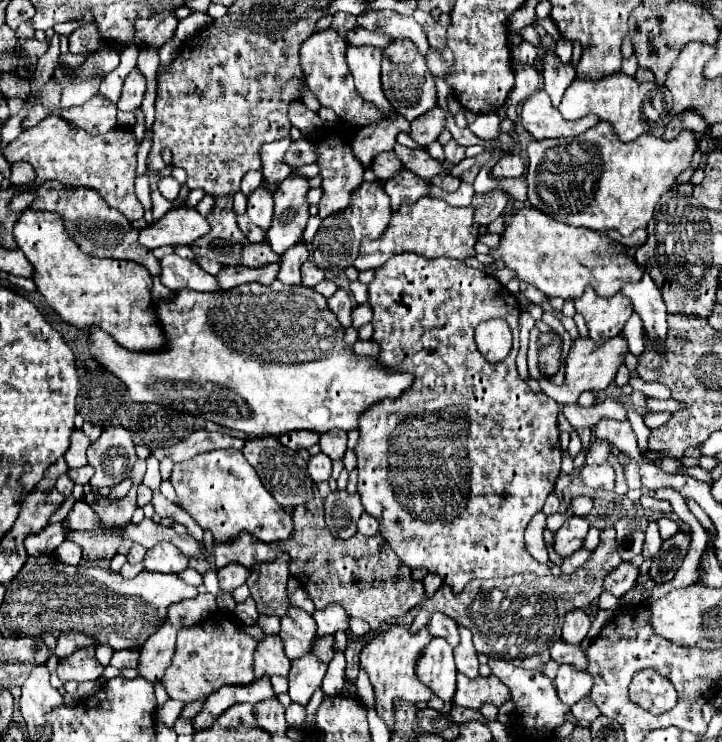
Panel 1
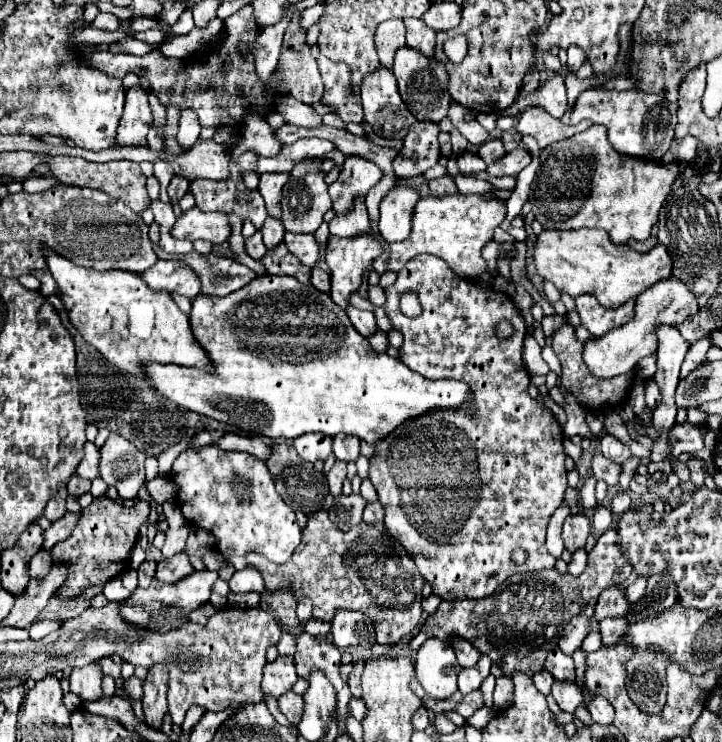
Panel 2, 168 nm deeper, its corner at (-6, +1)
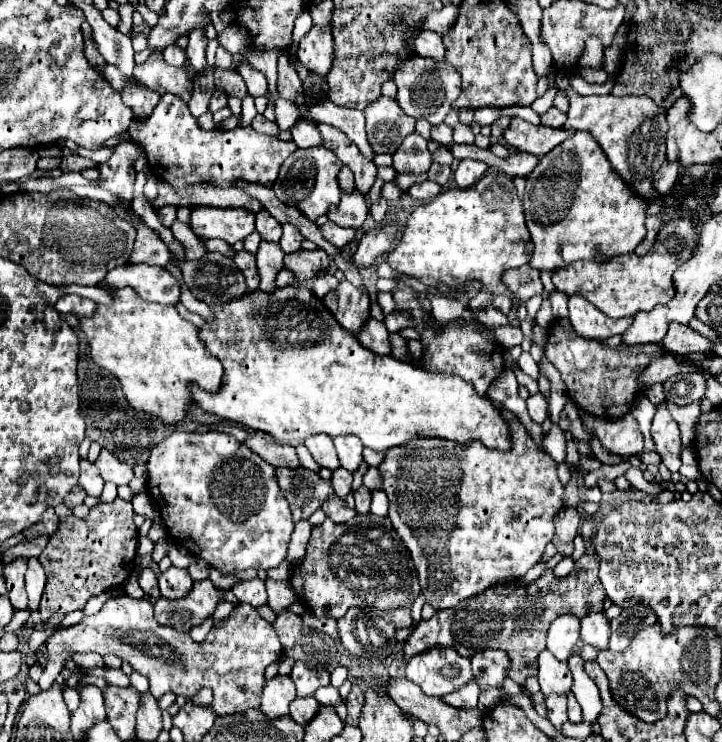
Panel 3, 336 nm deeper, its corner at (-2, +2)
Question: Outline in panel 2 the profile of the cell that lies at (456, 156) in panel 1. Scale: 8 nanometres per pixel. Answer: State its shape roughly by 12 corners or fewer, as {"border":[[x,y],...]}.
{"border":[[477,154],[457,158],[461,174],[483,172],[487,168]]}

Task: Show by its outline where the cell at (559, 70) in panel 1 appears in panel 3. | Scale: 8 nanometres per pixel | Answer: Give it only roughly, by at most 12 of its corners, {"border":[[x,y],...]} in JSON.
{"border":[[553,105],[543,113],[541,125],[563,127],[565,113]]}

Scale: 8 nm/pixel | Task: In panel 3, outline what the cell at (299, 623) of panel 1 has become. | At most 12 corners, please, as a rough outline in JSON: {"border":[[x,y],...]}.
{"border":[[297,661],[291,679],[299,697],[329,685],[329,671]]}

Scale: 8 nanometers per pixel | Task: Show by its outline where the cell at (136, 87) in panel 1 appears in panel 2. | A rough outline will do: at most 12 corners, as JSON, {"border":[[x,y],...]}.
{"border":[[127,90],[117,146],[147,146],[153,124],[147,92]]}

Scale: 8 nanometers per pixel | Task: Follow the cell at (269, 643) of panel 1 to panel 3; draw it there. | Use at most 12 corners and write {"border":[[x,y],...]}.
{"border":[[289,675],[265,681],[261,711],[271,717],[287,715],[295,697]]}

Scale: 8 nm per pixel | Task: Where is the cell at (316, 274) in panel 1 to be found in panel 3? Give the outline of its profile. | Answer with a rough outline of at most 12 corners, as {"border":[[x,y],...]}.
{"border":[[319,275],[313,293],[323,299],[337,287],[333,275]]}

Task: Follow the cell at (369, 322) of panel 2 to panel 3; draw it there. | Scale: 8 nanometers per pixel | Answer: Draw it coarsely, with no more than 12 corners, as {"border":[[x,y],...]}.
{"border":[[367,319],[357,331],[363,347],[389,355],[391,343],[385,325]]}

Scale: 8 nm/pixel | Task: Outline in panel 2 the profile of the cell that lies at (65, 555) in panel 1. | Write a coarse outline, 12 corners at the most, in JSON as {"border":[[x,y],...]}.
{"border":[[65,564],[51,566],[43,580],[31,580],[15,598],[13,628],[29,628],[67,578]]}

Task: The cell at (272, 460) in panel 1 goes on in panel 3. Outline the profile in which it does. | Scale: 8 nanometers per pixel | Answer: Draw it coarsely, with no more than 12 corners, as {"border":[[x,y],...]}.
{"border":[[277,467],[293,521],[309,519],[333,493],[305,467]]}

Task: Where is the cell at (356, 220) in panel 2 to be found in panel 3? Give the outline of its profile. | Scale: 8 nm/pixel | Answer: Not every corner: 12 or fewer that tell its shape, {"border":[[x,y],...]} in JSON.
{"border":[[321,227],[321,235],[343,249],[355,239],[355,229]]}

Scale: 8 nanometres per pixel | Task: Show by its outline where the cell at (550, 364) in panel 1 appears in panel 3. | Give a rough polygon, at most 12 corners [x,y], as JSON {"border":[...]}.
{"border":[[567,319],[545,357],[569,397],[607,421],[631,411],[659,345],[607,349]]}

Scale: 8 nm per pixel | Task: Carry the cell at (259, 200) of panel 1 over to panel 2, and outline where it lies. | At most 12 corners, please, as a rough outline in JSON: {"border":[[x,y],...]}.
{"border":[[269,216],[261,234],[267,250],[283,242],[285,230]]}

